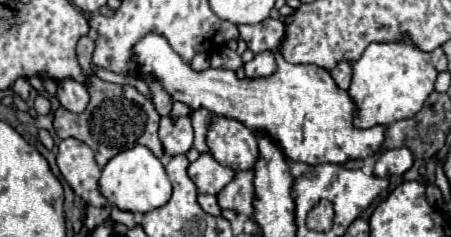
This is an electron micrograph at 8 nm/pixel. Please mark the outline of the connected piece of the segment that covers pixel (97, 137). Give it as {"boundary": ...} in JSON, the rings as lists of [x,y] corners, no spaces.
{"boundary":[[[83,36],[77,44],[77,56],[79,56],[79,64],[83,66],[83,70],[91,76],[89,82],[89,94],[91,94],[91,102],[87,106],[85,112],[81,114],[73,114],[65,108],[59,108],[53,114],[53,126],[55,126],[55,134],[59,138],[77,138],[81,142],[85,142],[93,152],[95,152],[95,160],[97,164],[103,168],[115,154],[129,150],[137,144],[147,146],[157,158],[163,158],[163,146],[161,140],[157,136],[157,128],[159,128],[159,114],[151,102],[151,98],[143,96],[137,88],[125,84],[111,84],[111,82],[103,82],[99,80],[91,68],[89,68],[89,60],[95,52],[95,42],[89,36]]]}

